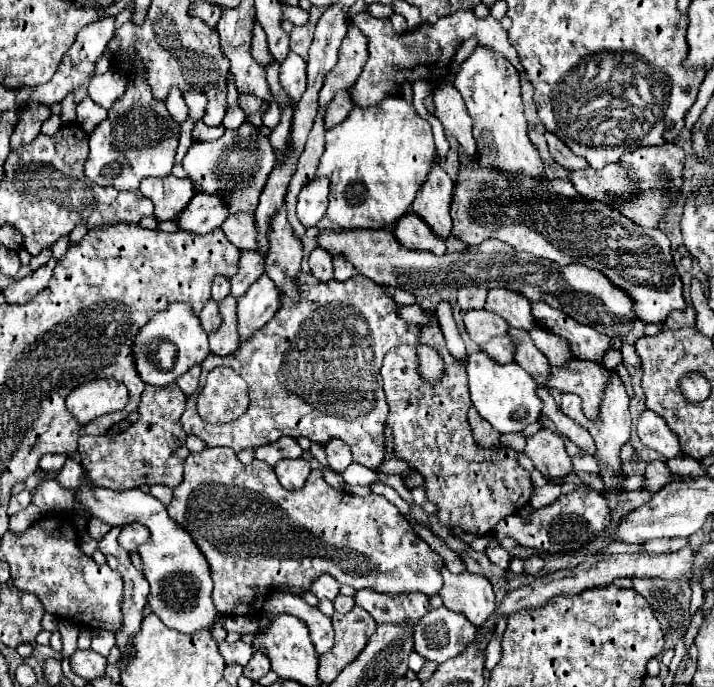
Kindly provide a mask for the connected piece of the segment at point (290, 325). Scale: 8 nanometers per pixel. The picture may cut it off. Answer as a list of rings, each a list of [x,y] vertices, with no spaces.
[[[300,274],[302,298],[300,302],[292,304],[288,296],[282,298],[280,312],[264,324],[254,336],[240,342],[236,352],[228,356],[210,354],[202,364],[202,376],[216,368],[216,366],[230,366],[234,368],[250,388],[250,406],[248,410],[230,424],[206,424],[194,406],[194,398],[188,400],[186,412],[180,418],[180,424],[186,434],[194,434],[204,440],[208,446],[228,446],[234,452],[242,452],[246,448],[260,448],[266,444],[276,442],[282,436],[306,436],[312,442],[326,444],[330,438],[344,440],[350,450],[354,462],[374,470],[380,466],[384,458],[382,446],[382,432],[384,422],[388,416],[386,396],[382,392],[382,376],[380,366],[382,358],[388,350],[400,344],[418,344],[418,326],[406,324],[396,314],[396,302],[388,298],[376,282],[364,276],[354,276],[346,282],[330,280],[320,282],[312,274]]]

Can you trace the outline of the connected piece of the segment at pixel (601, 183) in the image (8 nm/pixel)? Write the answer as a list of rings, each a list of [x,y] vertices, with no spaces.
[[[622,162],[608,164],[602,170],[586,168],[570,174],[574,188],[588,200],[598,200],[610,208],[620,208],[640,196],[644,190],[630,178],[630,168]]]

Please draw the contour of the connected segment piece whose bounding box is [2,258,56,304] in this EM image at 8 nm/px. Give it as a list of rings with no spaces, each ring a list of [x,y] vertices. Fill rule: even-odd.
[[[50,258],[42,268],[36,272],[24,276],[22,280],[14,280],[8,288],[4,288],[4,298],[8,304],[28,304],[38,292],[42,292],[48,286],[48,280],[52,276],[52,270],[56,266],[56,260]]]

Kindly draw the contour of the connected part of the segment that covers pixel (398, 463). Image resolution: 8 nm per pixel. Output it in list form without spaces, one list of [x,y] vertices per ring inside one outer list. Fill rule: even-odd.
[[[389,458],[380,466],[380,474],[406,475],[411,472],[414,472],[414,470],[406,462],[402,462],[402,460],[398,460],[397,458]]]

